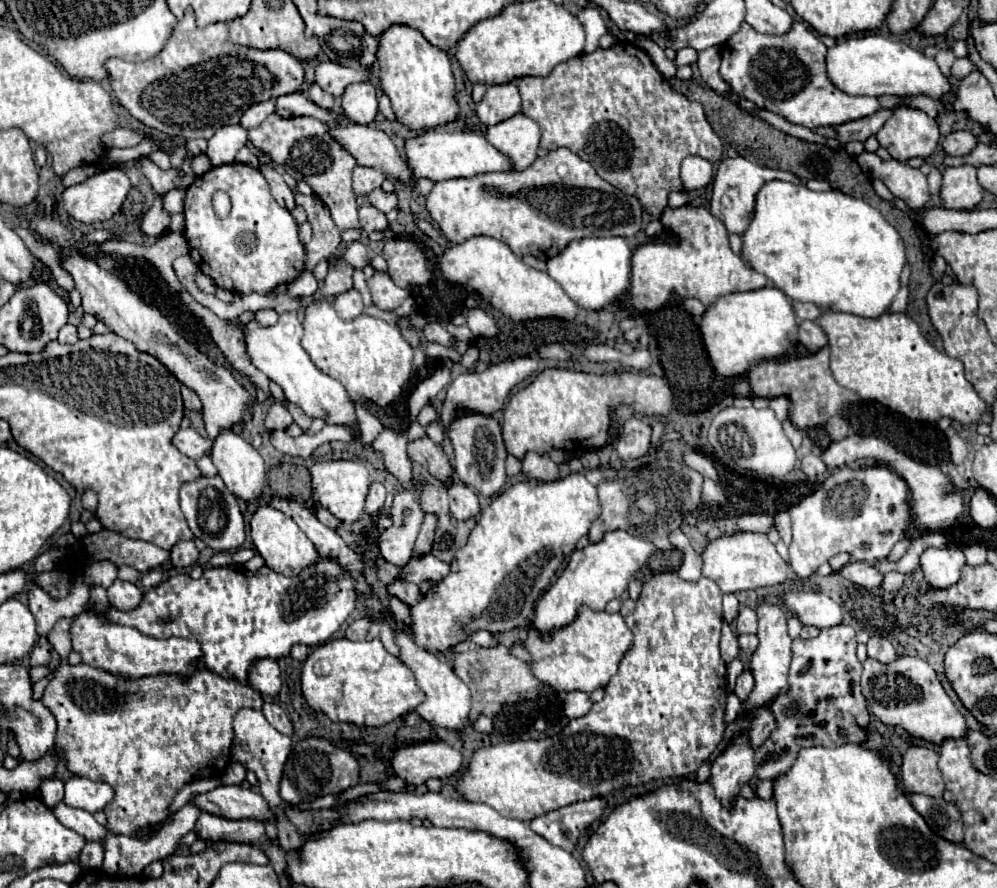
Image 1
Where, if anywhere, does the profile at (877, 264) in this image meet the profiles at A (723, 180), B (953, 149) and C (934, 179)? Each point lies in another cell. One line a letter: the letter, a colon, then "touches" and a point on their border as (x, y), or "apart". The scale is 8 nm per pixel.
A: touches (759, 190)
B: apart
C: apart

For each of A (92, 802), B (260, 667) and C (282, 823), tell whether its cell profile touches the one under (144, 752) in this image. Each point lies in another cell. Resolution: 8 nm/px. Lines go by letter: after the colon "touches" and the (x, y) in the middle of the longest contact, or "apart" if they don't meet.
A: touches (98, 780)
B: touches (255, 688)
C: touches (232, 727)

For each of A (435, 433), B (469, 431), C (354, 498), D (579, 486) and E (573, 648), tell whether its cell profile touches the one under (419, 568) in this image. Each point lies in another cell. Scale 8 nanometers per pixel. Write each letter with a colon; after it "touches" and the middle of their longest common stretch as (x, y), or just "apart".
A: apart
B: apart
C: apart
D: touches (447, 574)
E: apart

